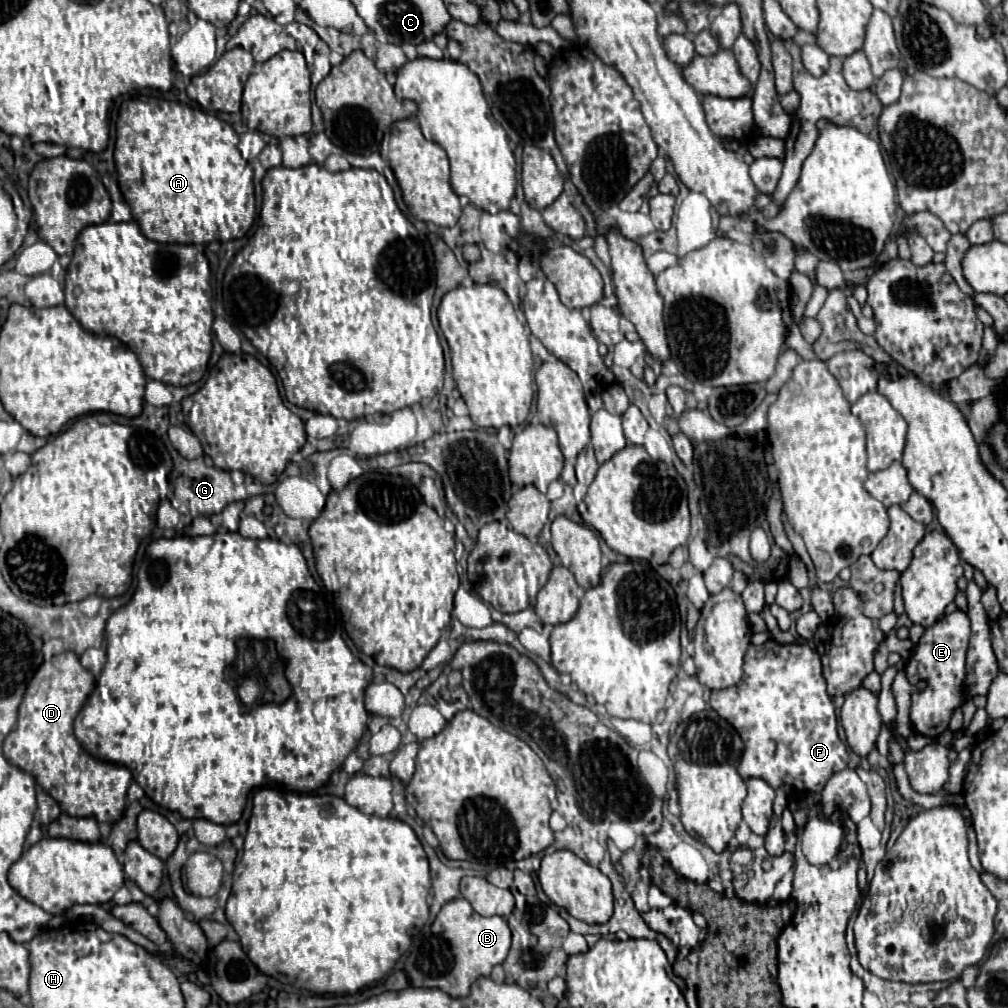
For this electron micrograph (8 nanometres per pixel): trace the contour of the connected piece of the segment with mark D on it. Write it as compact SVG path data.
M62 652L44 660L18 708L18 724L4 742L6 760L32 774L36 782L70 816L88 816L98 822L116 822L124 812L124 796L132 782L128 768L92 758L74 736L74 718L94 688L94 676L82 668L74 652Z

